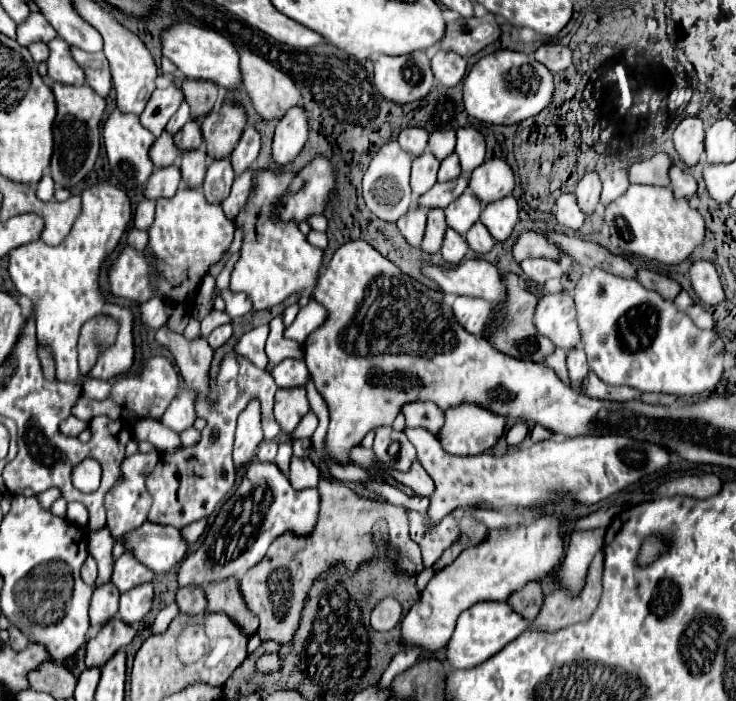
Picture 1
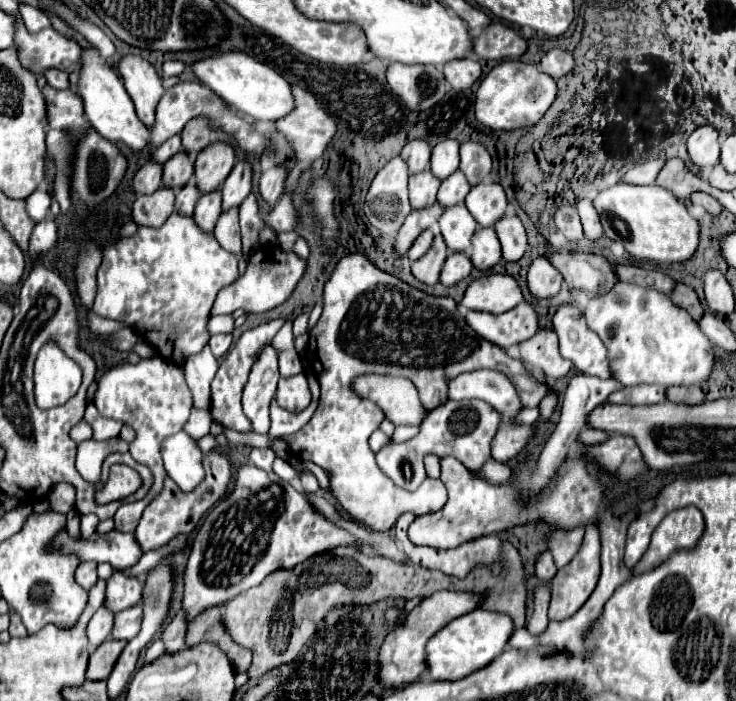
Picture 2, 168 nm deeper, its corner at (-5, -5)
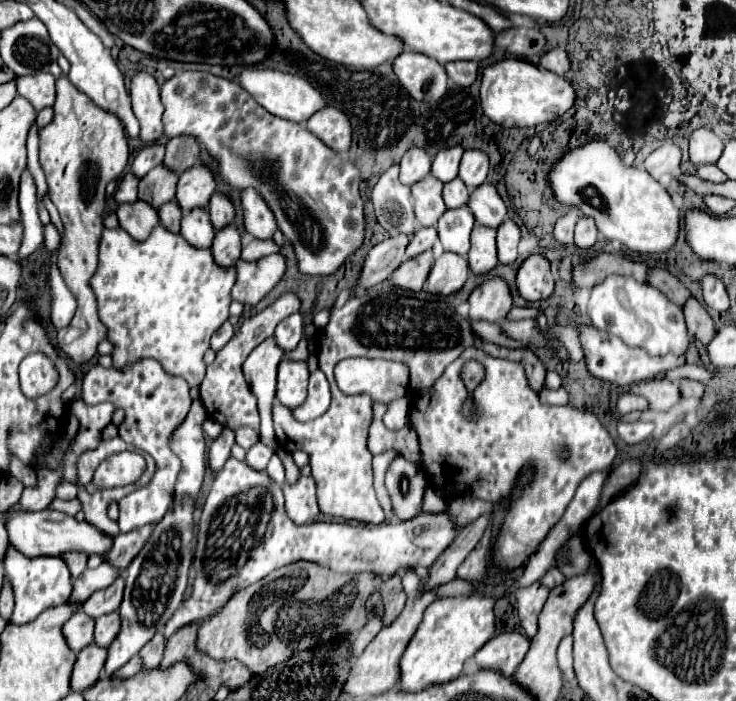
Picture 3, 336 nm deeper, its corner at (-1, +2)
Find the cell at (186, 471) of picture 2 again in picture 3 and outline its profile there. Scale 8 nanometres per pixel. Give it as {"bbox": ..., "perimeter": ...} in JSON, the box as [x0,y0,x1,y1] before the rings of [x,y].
{"bbox":[105,401,209,675],"perimeter":[[[193,401],[191,411],[185,423],[175,431],[171,437],[171,449],[181,459],[181,473],[175,485],[173,509],[153,527],[151,537],[147,539],[145,547],[135,555],[133,563],[127,567],[125,575],[125,593],[119,607],[121,629],[113,643],[107,649],[105,673],[111,675],[119,667],[123,667],[137,651],[151,641],[157,633],[157,627],[165,627],[165,623],[173,617],[173,613],[183,603],[183,595],[189,581],[189,567],[193,561],[191,541],[193,541],[193,527],[195,527],[195,507],[199,499],[199,489],[203,483],[203,475],[207,469],[207,455],[205,455],[205,435],[203,423],[209,415],[205,415],[205,407],[201,401]]]}

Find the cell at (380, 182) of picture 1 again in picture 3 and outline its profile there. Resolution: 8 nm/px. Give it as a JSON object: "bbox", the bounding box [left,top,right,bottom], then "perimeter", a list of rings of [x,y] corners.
{"bbox":[371,165,417,237],"perimeter":[[[399,165],[389,167],[381,175],[371,191],[371,201],[375,205],[377,221],[385,231],[389,231],[391,235],[403,233],[409,237],[415,233],[417,225],[411,203],[411,187],[399,181]]]}

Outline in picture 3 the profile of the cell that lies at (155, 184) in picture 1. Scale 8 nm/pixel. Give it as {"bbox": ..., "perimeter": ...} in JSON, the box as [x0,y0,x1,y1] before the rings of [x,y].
{"bbox":[117,201,159,241],"perimeter":[[[143,201],[121,205],[117,209],[117,217],[119,217],[119,227],[137,241],[145,241],[151,235],[153,227],[159,225],[157,211]]]}

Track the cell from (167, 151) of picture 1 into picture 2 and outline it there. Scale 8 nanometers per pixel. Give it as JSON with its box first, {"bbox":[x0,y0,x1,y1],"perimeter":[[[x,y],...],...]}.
{"bbox":[133,160,161,194],"perimeter":[[[149,160],[145,166],[141,166],[133,178],[133,190],[137,194],[153,194],[161,186],[161,166],[153,160]]]}

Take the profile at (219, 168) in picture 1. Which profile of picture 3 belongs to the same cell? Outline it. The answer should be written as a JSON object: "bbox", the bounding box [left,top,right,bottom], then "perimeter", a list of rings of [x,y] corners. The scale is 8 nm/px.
{"bbox":[181,209,215,249],"perimeter":[[[193,209],[181,219],[181,235],[183,239],[197,249],[207,249],[213,243],[215,229],[209,221],[209,213],[205,209]]]}

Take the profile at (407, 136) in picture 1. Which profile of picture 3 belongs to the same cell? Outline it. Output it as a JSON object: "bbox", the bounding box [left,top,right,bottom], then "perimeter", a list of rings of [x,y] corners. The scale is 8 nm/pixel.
{"bbox":[401,147,431,185],"perimeter":[[[411,147],[403,159],[401,159],[401,183],[413,185],[427,177],[431,171],[431,157],[425,153],[425,149]]]}

